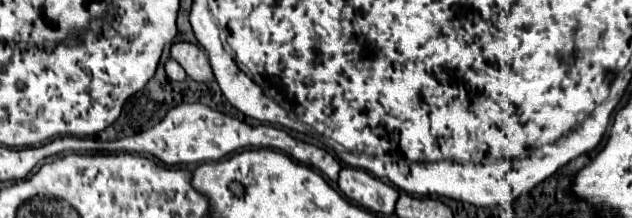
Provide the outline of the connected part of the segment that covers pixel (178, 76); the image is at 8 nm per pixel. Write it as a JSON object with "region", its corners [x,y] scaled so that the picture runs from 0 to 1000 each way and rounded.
{"region":[[[266,275],[266,284],[259,294],[259,321],[263,321],[263,339],[266,339],[269,367],[291,367],[291,358],[294,358],[291,312],[288,312],[278,275]]]}

